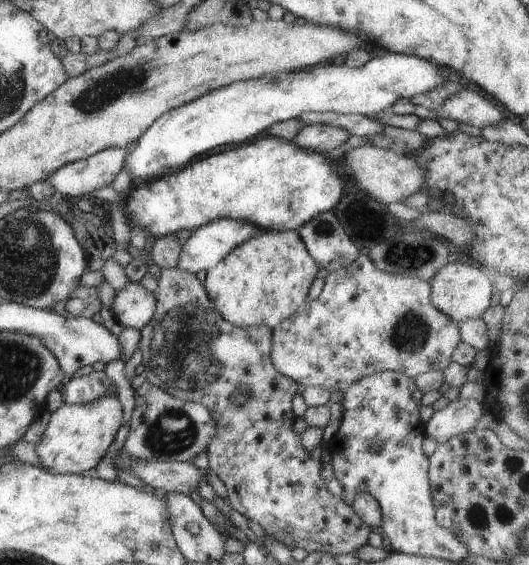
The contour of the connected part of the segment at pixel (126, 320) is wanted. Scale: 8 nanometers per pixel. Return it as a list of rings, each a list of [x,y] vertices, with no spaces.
[[[128,282],[123,289],[114,291],[109,311],[123,328],[140,330],[156,311],[156,296],[139,282]]]

